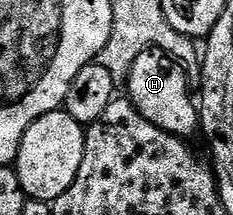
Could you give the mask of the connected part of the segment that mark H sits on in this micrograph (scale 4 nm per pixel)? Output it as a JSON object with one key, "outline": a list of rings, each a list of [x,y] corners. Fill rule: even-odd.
{"outline":[[[151,47],[139,53],[134,64],[130,67],[127,80],[127,98],[133,108],[140,113],[151,125],[163,129],[172,135],[178,135],[186,141],[192,140],[192,135],[198,134],[200,117],[198,104],[191,94],[191,88],[185,70],[177,60],[171,58],[163,49]]]}

